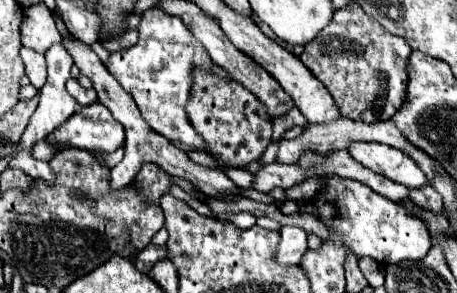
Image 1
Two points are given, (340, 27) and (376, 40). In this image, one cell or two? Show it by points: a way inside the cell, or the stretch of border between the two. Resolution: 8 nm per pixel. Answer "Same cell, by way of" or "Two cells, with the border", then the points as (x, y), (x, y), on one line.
Same cell, by way of (349, 35), (374, 36)

